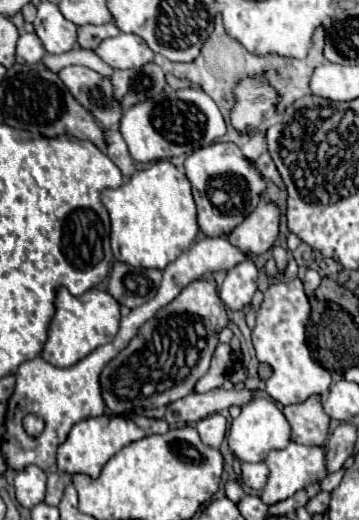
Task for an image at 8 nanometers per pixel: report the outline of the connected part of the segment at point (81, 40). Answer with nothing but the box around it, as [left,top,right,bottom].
[78,23,120,49]

